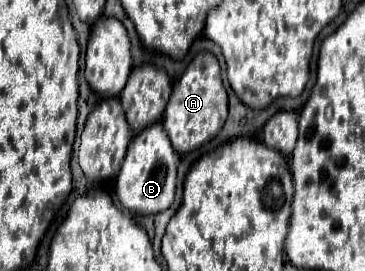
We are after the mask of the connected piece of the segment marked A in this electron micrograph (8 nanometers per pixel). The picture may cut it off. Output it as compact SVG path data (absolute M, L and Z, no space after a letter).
M207 50L199 52L187 66L185 74L173 86L173 94L163 116L165 132L169 134L173 148L179 154L185 154L217 136L217 132L225 124L225 118L227 118L227 92L221 82L219 60Z

